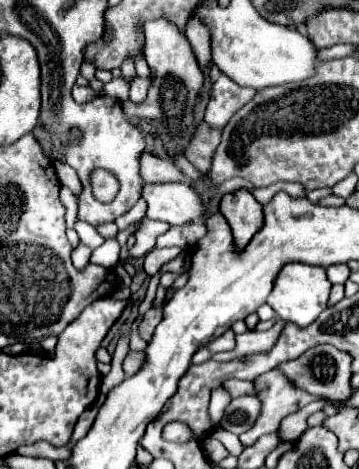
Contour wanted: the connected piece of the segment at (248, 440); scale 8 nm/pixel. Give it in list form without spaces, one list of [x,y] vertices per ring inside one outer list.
[[[277,368],[259,376],[255,380],[255,388],[257,396],[263,402],[263,408],[255,426],[239,436],[243,446],[253,446],[263,434],[275,432],[285,416],[301,410],[303,406],[317,400],[327,400],[319,396],[309,396],[309,392],[301,392],[301,388],[293,388],[293,384],[289,384],[289,380],[285,380],[285,374]]]

